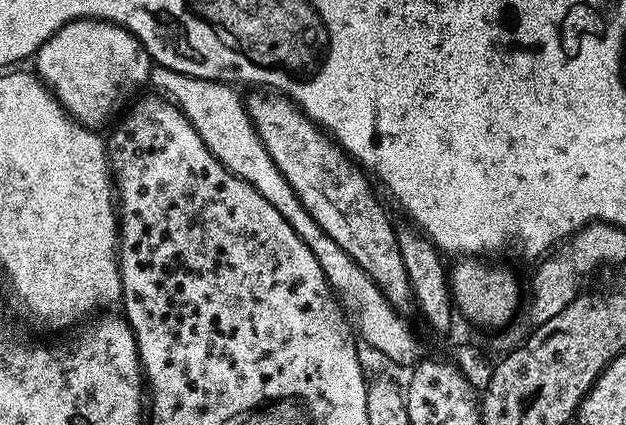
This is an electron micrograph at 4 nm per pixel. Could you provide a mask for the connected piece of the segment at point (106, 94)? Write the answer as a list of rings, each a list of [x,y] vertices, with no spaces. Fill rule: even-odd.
[[[81,18],[72,20],[64,24],[64,28],[57,30],[34,55],[32,65],[67,114],[89,130],[97,131],[102,128],[98,126],[104,125],[106,121],[109,123],[135,97],[134,89],[137,86],[145,87],[149,83],[152,59],[150,53],[140,44],[140,40],[136,40],[136,36],[132,36],[132,32],[128,32],[123,26],[104,22],[101,18]]]

